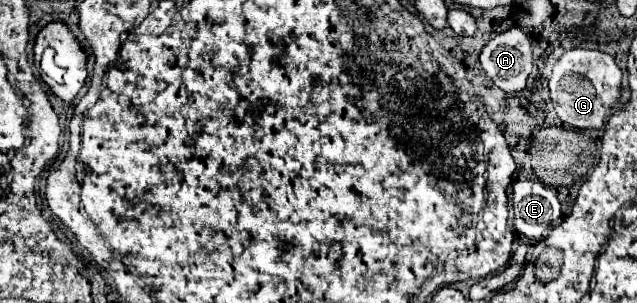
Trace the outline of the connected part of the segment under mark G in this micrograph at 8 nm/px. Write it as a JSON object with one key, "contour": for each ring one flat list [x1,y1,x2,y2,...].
{"contour":[[566,51,550,75,550,97,560,121,578,129,600,129,608,109,620,101,620,77,620,67,602,51]]}

